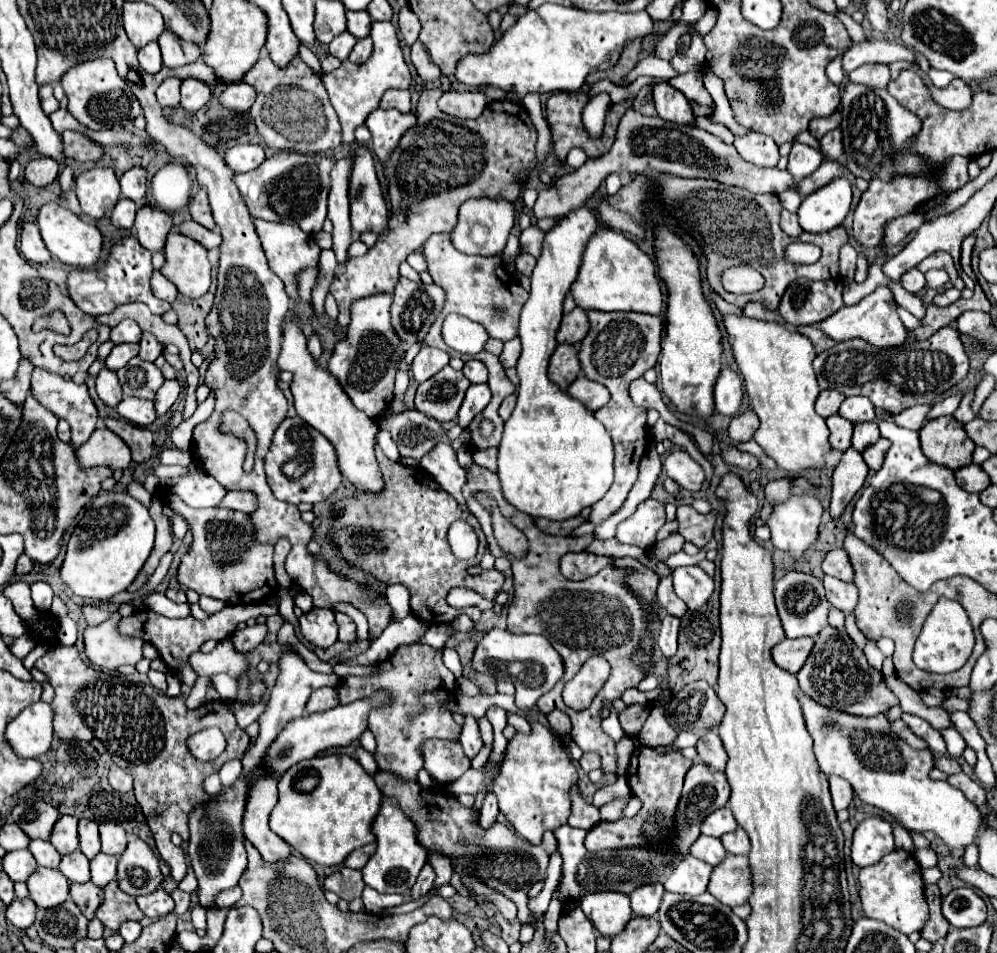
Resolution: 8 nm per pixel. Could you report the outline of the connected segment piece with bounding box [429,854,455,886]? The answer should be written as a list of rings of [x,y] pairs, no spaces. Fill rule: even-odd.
[[[431,854],[431,856],[429,856],[429,862],[431,862],[431,866],[433,866],[435,872],[437,872],[437,882],[435,882],[437,886],[447,884],[449,878],[455,874],[451,862],[449,862],[445,856],[441,856],[441,854]]]

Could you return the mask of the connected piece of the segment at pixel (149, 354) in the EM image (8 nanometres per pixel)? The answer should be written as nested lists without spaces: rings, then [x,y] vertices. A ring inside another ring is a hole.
[[[145,332],[143,334],[143,338],[141,338],[141,352],[139,352],[139,358],[143,358],[143,360],[149,360],[149,362],[153,362],[155,358],[159,358],[161,356],[161,344],[155,340],[155,336],[151,336],[149,332]]]

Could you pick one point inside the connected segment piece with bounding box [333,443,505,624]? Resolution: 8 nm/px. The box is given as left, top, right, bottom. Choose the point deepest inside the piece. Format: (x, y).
(385, 534)

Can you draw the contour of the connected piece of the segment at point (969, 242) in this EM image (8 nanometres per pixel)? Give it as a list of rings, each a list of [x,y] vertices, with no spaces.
[[[975,234],[965,236],[963,244],[961,244],[961,264],[963,264],[965,274],[971,276],[971,278],[975,278],[975,274],[971,270],[971,252],[973,252],[973,246],[975,246]]]

